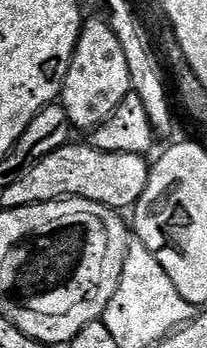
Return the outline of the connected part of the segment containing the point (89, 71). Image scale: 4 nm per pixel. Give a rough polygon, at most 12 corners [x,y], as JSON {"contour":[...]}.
{"contour":[[85,20],[59,100],[98,128],[133,92],[118,35]]}

